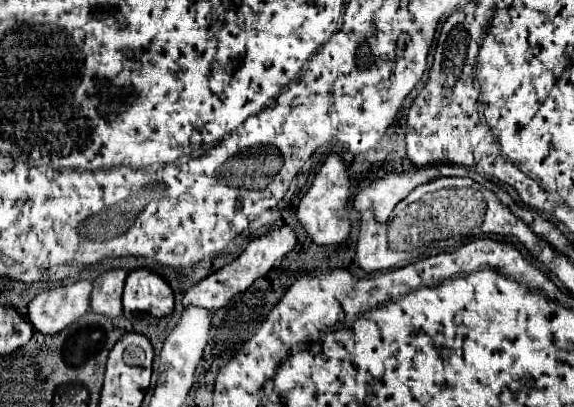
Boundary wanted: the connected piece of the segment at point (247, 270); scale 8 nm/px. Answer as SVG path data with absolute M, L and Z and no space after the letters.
M283 224L281 228L275 228L263 236L257 236L255 240L249 242L249 246L243 250L243 254L239 258L235 258L231 264L225 264L223 268L219 268L217 272L209 274L207 278L203 278L201 282L197 282L195 286L191 286L185 296L183 296L183 306L201 306L207 310L217 310L221 306L225 306L235 294L245 292L259 276L265 276L273 264L277 260L281 260L285 254L289 254L297 244L297 234L291 226Z

